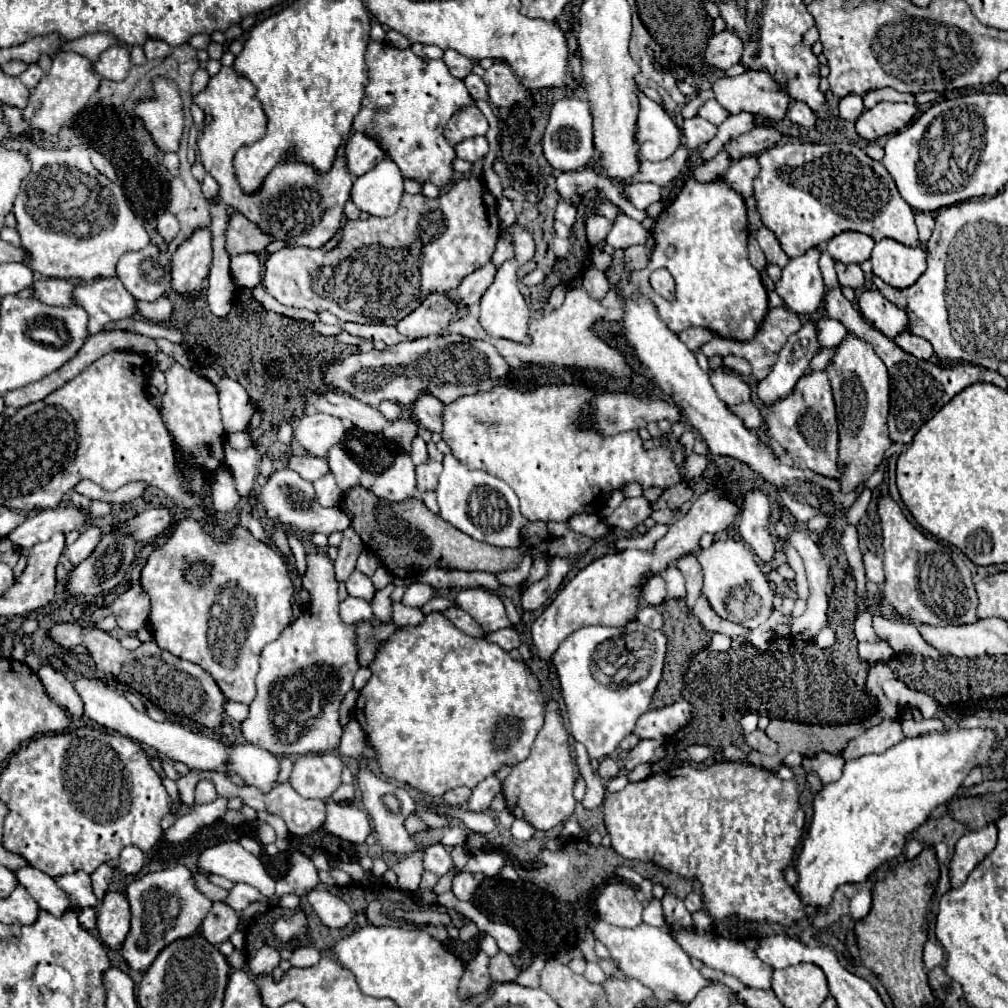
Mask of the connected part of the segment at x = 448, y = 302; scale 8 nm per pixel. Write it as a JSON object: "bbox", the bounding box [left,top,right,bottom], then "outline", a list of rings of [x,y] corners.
{"bbox":[397,294,459,338],"outline":[[[431,294],[425,302],[405,316],[397,330],[407,338],[423,338],[431,334],[443,334],[443,330],[455,320],[459,302],[447,294]]]}

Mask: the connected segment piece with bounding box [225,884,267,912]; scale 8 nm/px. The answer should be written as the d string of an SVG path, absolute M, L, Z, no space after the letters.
M235 884L235 886L231 888L229 898L227 898L225 902L227 902L233 910L241 912L249 902L255 902L255 900L263 900L263 902L267 902L267 898L263 898L261 892L259 892L257 888L251 888L249 884Z

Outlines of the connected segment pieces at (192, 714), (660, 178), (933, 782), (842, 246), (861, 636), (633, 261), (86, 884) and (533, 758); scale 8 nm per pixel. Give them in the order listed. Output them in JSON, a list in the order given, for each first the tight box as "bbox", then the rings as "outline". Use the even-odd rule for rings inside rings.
[{"bbox":[47,622,227,728],"outline":[[[55,622],[47,630],[47,634],[51,640],[55,640],[67,650],[85,646],[97,664],[97,670],[101,670],[107,678],[131,686],[135,692],[139,692],[149,702],[163,708],[167,714],[191,718],[207,728],[221,726],[221,714],[227,700],[219,690],[219,686],[215,684],[215,680],[207,676],[207,672],[203,672],[197,664],[171,656],[155,642],[143,642],[137,650],[127,650],[109,632],[99,630],[97,626],[81,626],[77,622]]]},{"bbox":[631,146,689,188],"outline":[[[679,146],[675,154],[671,154],[667,160],[661,160],[661,162],[641,160],[641,168],[631,182],[653,182],[661,188],[667,188],[683,172],[687,160],[689,160],[687,146]]]},{"bbox":[793,728,1007,912],"outline":[[[971,728],[957,732],[947,730],[945,734],[933,732],[917,738],[905,738],[903,742],[899,742],[883,754],[869,754],[861,756],[859,760],[847,762],[843,768],[843,776],[837,782],[823,786],[823,790],[817,792],[813,800],[815,814],[809,824],[801,854],[795,862],[799,880],[793,886],[793,890],[799,896],[801,904],[813,906],[819,912],[827,912],[833,892],[841,884],[865,882],[873,870],[877,870],[887,860],[899,856],[903,852],[907,836],[917,832],[937,806],[945,804],[949,798],[957,794],[957,788],[963,784],[971,768],[985,764],[997,766],[1005,760],[1005,756],[1007,754],[997,748],[997,740],[991,730]]]},{"bbox":[827,230,875,264],"outline":[[[845,230],[827,242],[827,252],[831,254],[833,260],[845,262],[845,264],[851,264],[851,262],[861,264],[863,260],[869,260],[873,246],[875,242],[871,236]]]},{"bbox":[855,610,879,640],"outline":[[[859,610],[855,618],[855,636],[857,640],[879,640],[879,636],[871,628],[873,614],[869,610]]]},{"bbox":[623,246,651,270],"outline":[[[629,246],[623,256],[623,264],[627,270],[643,270],[649,264],[651,250],[647,246]]]},{"bbox":[55,872,99,908],"outline":[[[85,872],[57,876],[55,882],[59,884],[59,888],[63,888],[73,898],[85,898],[85,906],[93,906],[95,908],[99,904],[95,894],[93,894],[93,888],[91,888],[91,878]]]},{"bbox":[501,700,577,830],"outline":[[[549,700],[545,706],[545,726],[539,732],[529,758],[515,764],[511,768],[511,774],[501,784],[503,784],[501,792],[505,796],[509,812],[515,818],[527,820],[537,830],[551,830],[557,824],[571,818],[577,804],[573,798],[575,764],[571,764],[569,732],[565,728],[559,704],[555,700]],[[571,766],[573,766],[573,780],[571,780]]]}]

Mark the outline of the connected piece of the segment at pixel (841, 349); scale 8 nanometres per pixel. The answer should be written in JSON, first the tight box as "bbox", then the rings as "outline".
{"bbox":[825,334,891,492],"outline":[[[847,334],[841,344],[835,348],[835,354],[825,368],[831,384],[831,392],[835,398],[835,408],[837,408],[837,424],[839,424],[839,462],[845,464],[845,474],[839,478],[843,480],[843,488],[847,492],[851,488],[857,488],[863,484],[871,472],[883,462],[883,452],[891,446],[891,440],[887,436],[887,412],[889,412],[889,374],[883,364],[883,360],[875,354],[869,342],[857,338],[855,334]]]}

